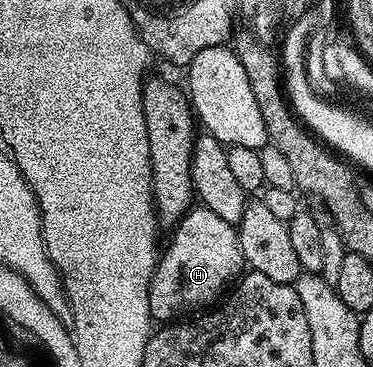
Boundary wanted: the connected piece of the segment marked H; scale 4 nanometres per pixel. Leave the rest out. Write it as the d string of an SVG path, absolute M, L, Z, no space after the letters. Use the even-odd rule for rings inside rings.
M200 205L190 207L172 231L173 236L170 237L166 247L164 244L157 268L149 278L149 308L154 320L161 325L192 316L208 308L210 306L208 303L225 286L228 288L242 274L246 266L236 226L228 223L223 217L211 213L211 209Z

